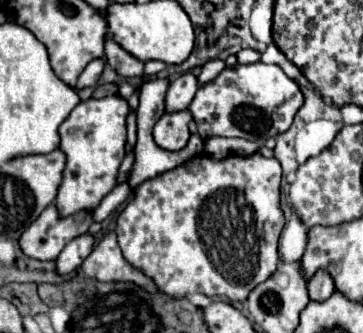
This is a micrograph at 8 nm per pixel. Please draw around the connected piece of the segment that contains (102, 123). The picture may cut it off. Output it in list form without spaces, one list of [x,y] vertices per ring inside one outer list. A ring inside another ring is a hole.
[[[120,96],[90,98],[80,102],[72,114],[60,126],[60,150],[66,154],[66,168],[62,172],[62,182],[54,206],[60,218],[72,216],[80,210],[94,212],[104,196],[116,186],[116,174],[122,158],[126,156],[126,118],[128,102]]]

